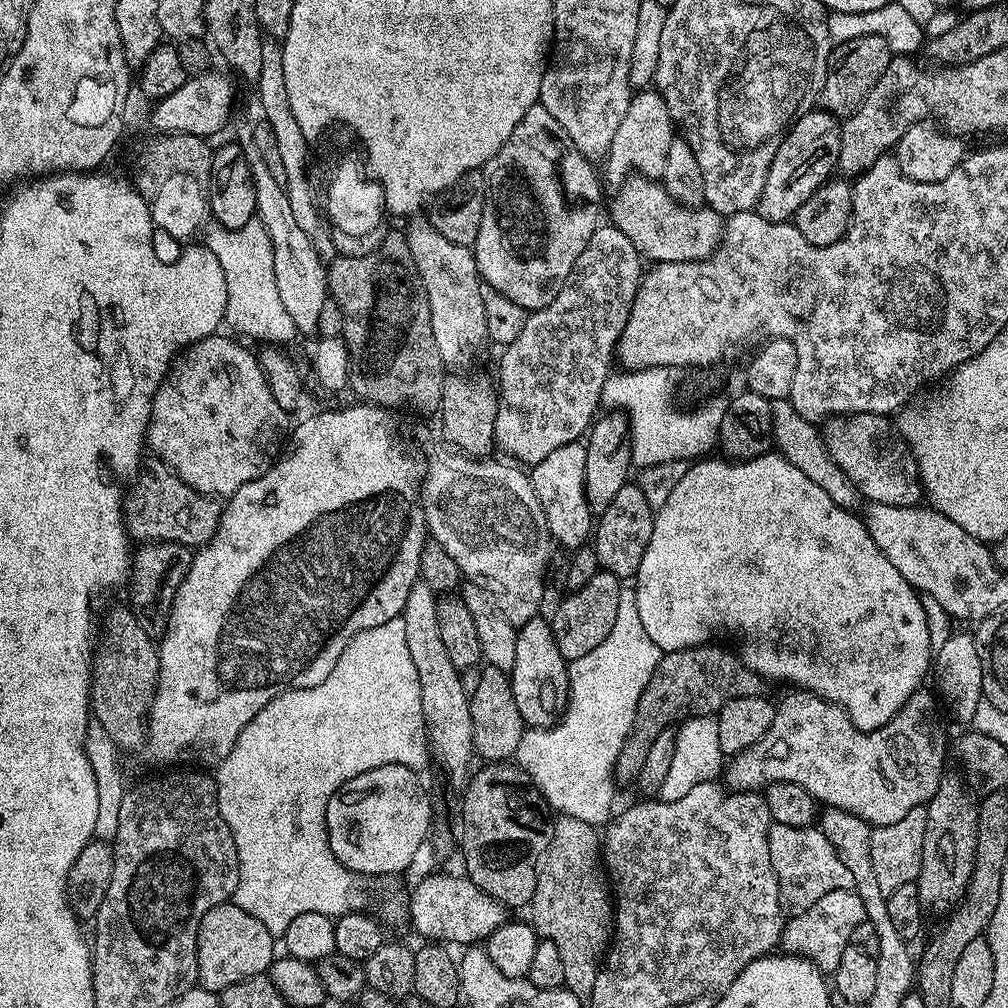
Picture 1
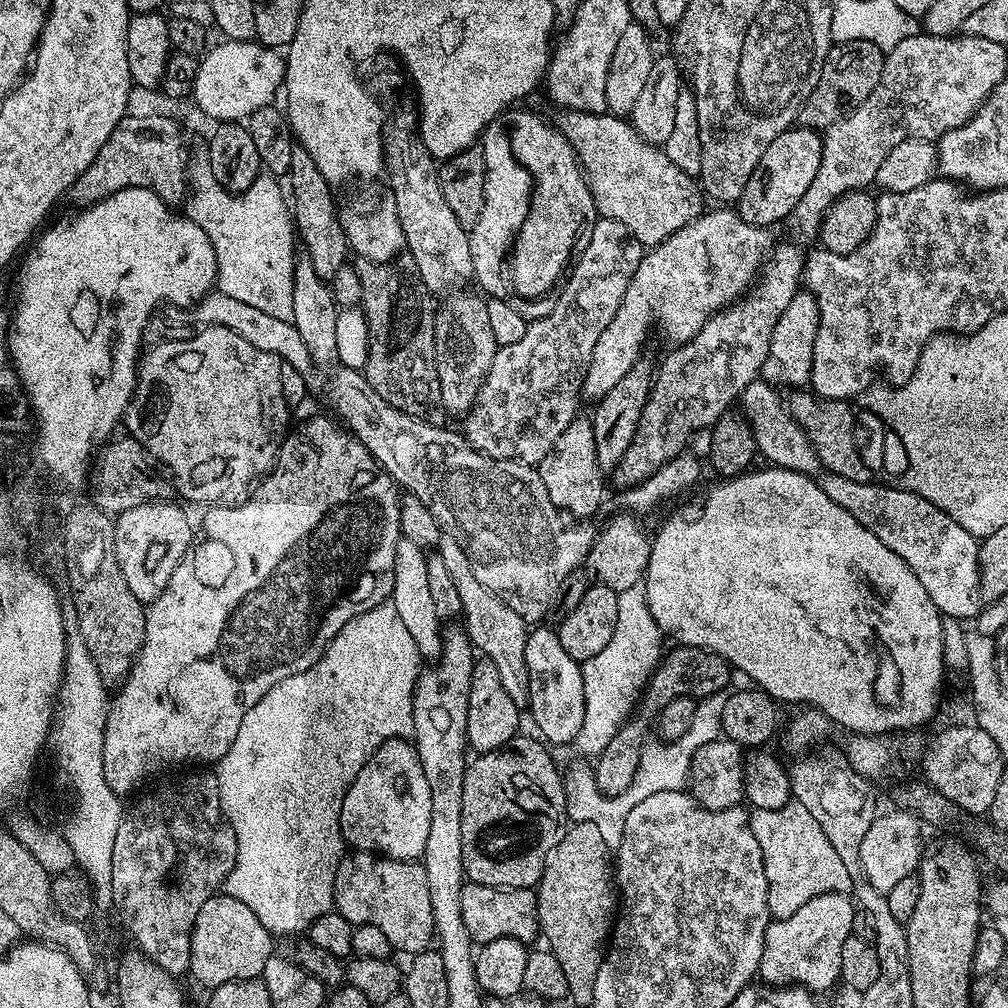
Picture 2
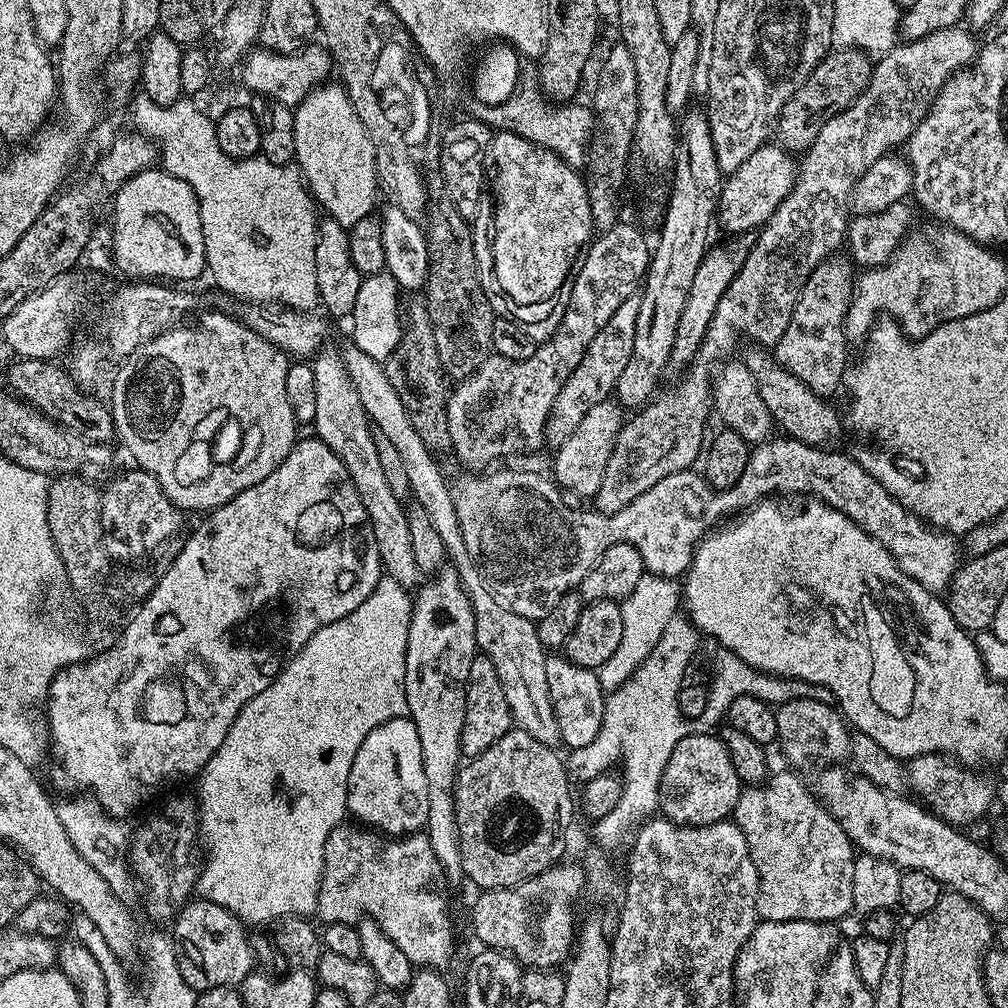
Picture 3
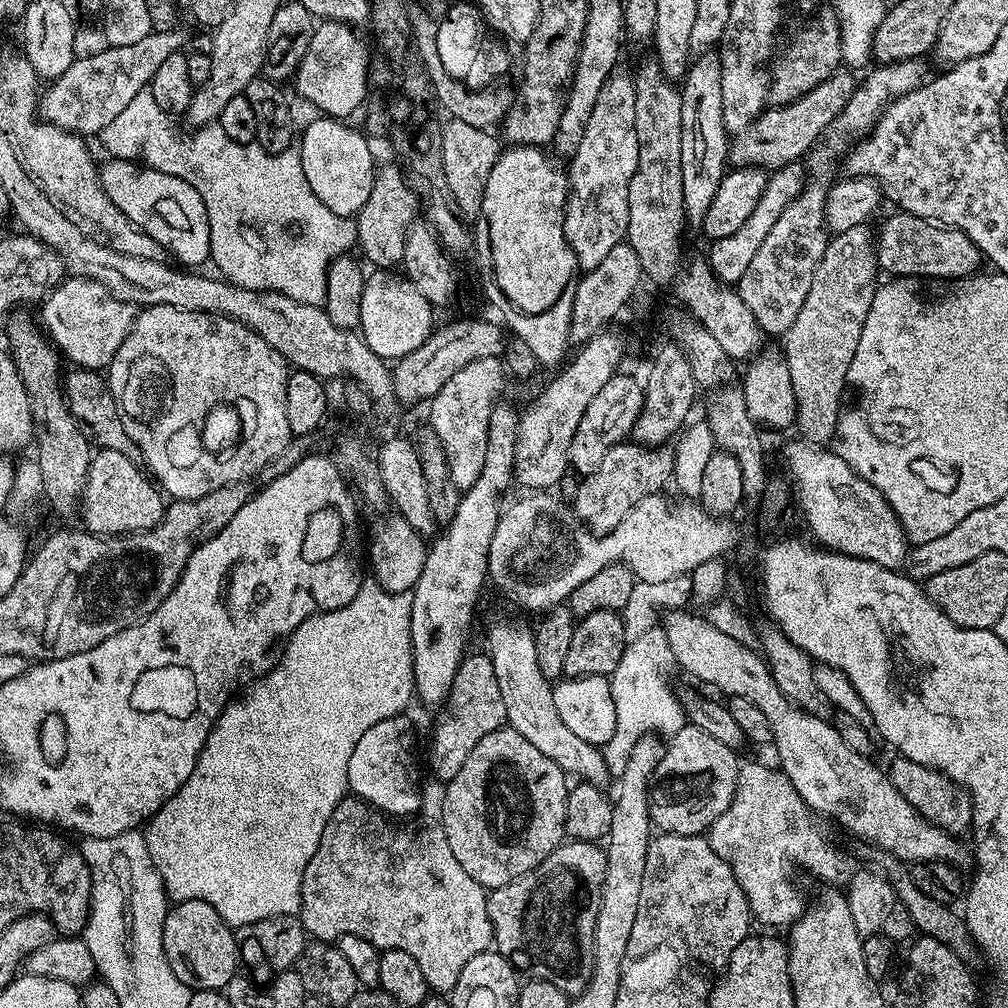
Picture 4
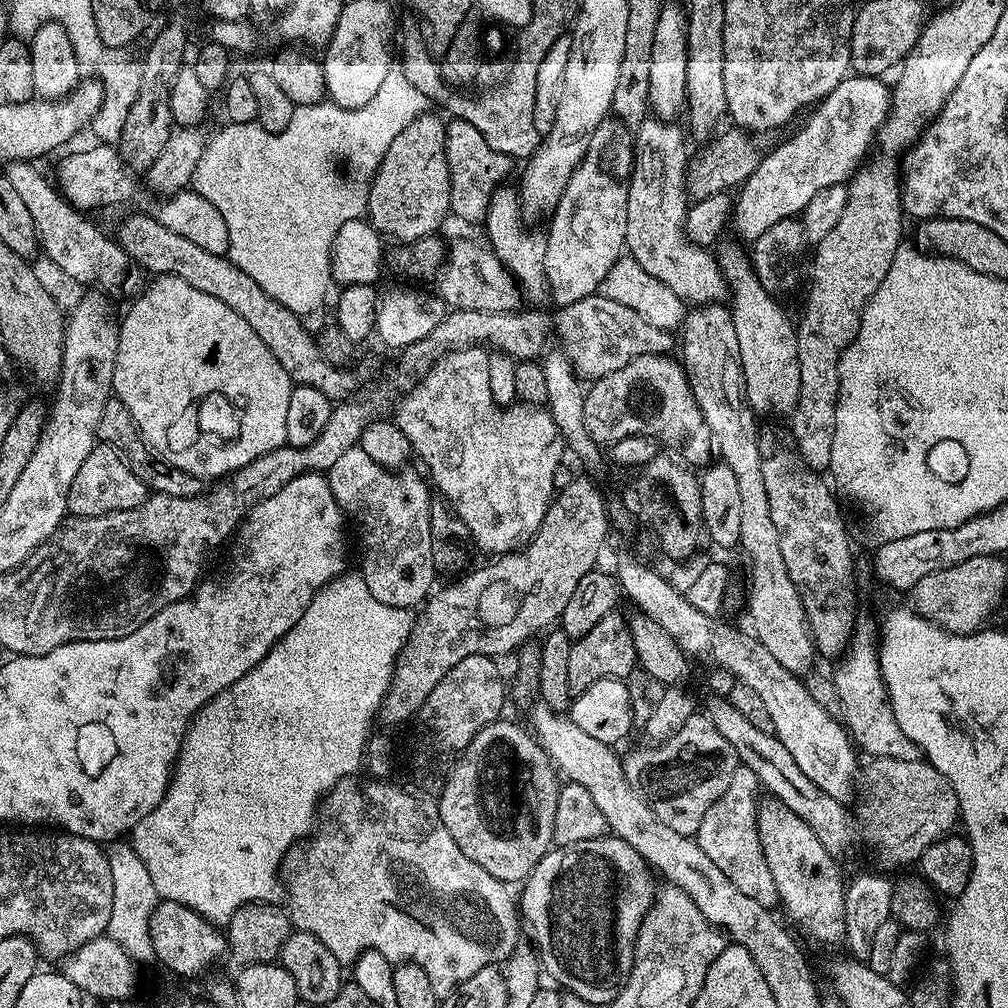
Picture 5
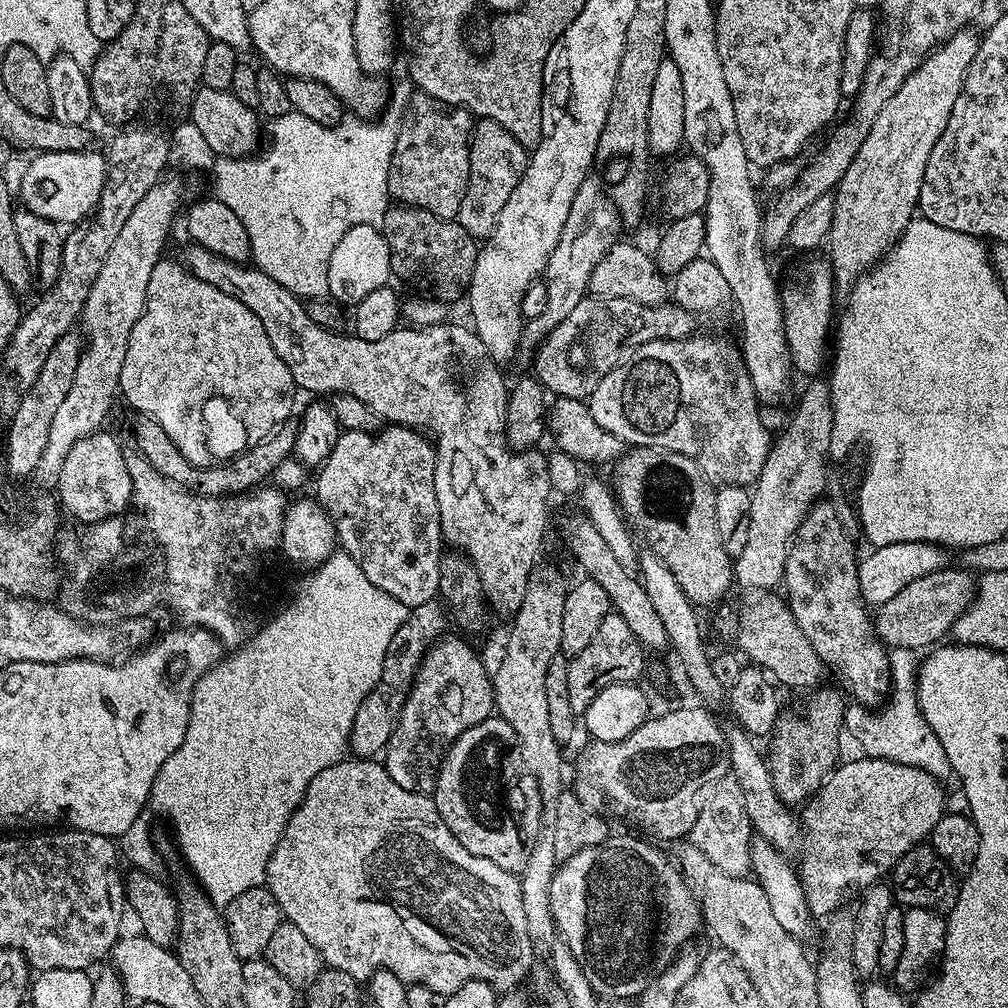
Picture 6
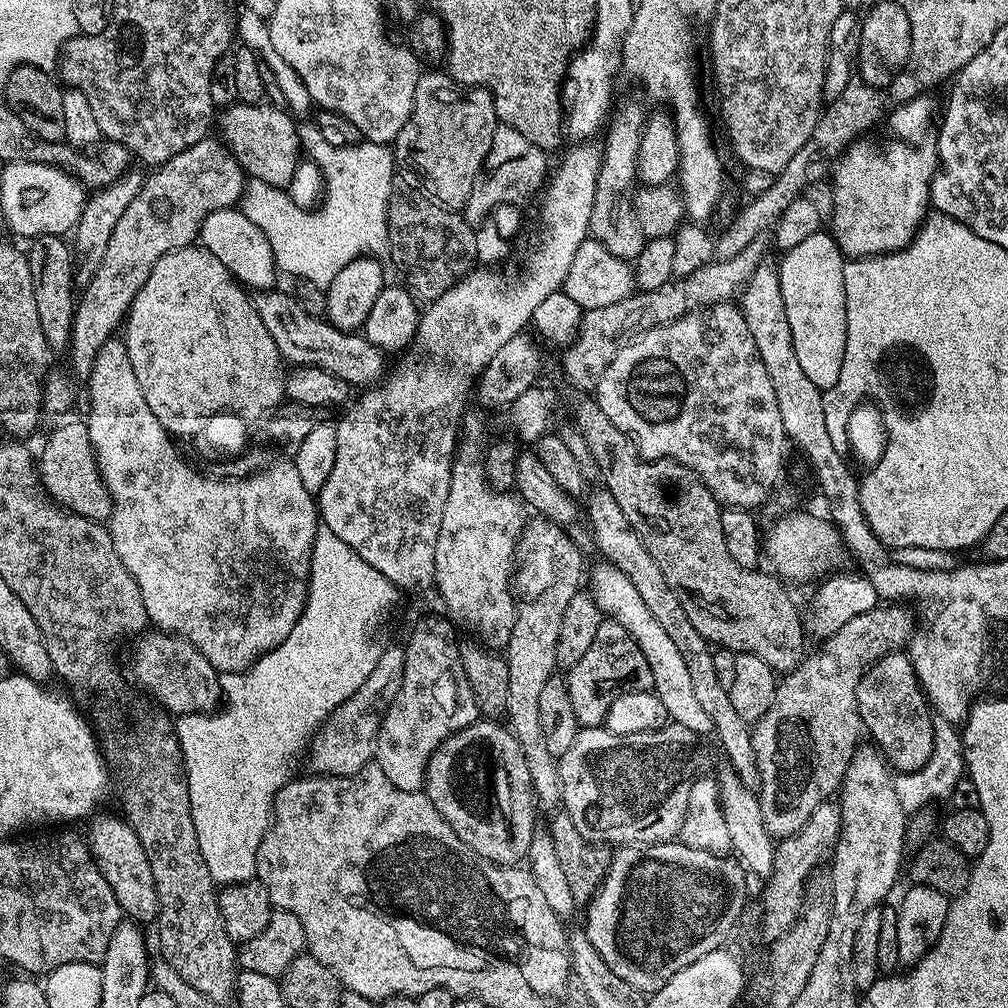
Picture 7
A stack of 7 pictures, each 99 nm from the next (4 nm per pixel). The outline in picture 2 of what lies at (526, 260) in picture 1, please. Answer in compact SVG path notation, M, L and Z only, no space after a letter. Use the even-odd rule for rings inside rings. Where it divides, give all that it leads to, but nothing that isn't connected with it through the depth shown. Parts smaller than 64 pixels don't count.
M493 126L485 130L482 137L484 161L486 162L486 178L484 179L484 197L482 198L482 214L478 214L478 222L474 222L468 234L470 242L470 258L472 259L472 280L485 297L494 300L506 300L510 296L510 280L506 275L506 261L520 233L520 227L532 199L532 176L514 158L514 150L510 146L510 138L505 129Z

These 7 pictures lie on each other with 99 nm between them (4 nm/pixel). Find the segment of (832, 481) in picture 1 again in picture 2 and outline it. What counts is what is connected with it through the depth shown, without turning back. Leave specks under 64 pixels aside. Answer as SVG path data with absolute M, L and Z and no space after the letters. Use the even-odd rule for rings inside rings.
M758 378L746 386L738 401L742 415L750 422L750 431L754 434L756 451L765 456L769 465L785 468L791 472L801 472L804 476L815 477L821 471L818 454L810 446L806 434L798 426L788 410L788 405L777 389L767 380Z

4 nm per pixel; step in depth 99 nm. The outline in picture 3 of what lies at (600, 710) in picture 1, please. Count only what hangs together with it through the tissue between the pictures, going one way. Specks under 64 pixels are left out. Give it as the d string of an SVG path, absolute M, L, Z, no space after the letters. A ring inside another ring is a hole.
M645 574L642 582L634 586L634 594L627 596L620 604L622 610L622 638L618 641L618 650L598 669L600 685L605 693L612 693L622 686L640 663L650 654L651 648L660 640L662 632L674 615L677 615L682 600L679 583L666 576Z

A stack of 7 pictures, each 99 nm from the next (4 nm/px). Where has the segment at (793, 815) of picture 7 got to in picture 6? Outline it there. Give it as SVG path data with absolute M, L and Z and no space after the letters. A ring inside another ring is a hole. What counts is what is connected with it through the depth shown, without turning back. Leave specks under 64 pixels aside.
M945 566L934 574L926 574L910 582L910 586L898 590L898 594L890 598L890 602L875 609L877 632L875 635L889 649L906 647L928 650L939 645L951 633L954 622L972 604L976 585L973 575L967 569L956 570L952 567ZM817 687L809 695L813 696L804 708L804 716L781 715L772 730L772 749L767 749L766 752L768 769L774 778L774 790L778 790L778 798L782 798L782 802L789 806L803 805L815 796L828 773L838 763L836 755L840 752L846 700L834 689L824 687Z

